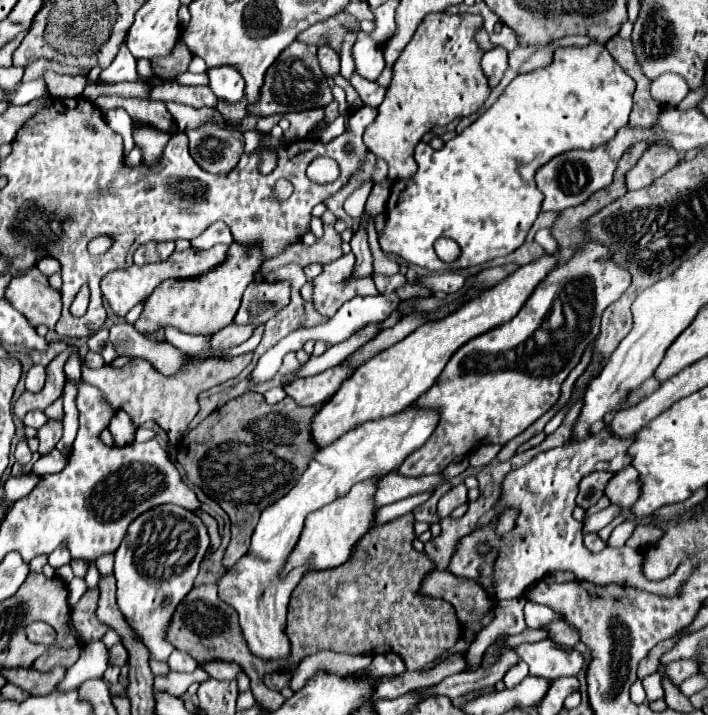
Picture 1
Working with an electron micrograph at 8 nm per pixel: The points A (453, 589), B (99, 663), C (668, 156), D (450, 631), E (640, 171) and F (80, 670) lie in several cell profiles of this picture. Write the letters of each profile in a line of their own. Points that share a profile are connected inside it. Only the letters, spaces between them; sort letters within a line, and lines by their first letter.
A
B F
C E
D

